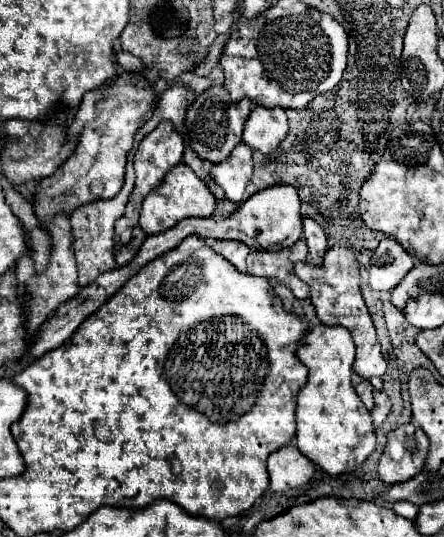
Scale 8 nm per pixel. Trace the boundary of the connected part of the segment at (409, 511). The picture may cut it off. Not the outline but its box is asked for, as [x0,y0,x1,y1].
[393,502,419,520]

